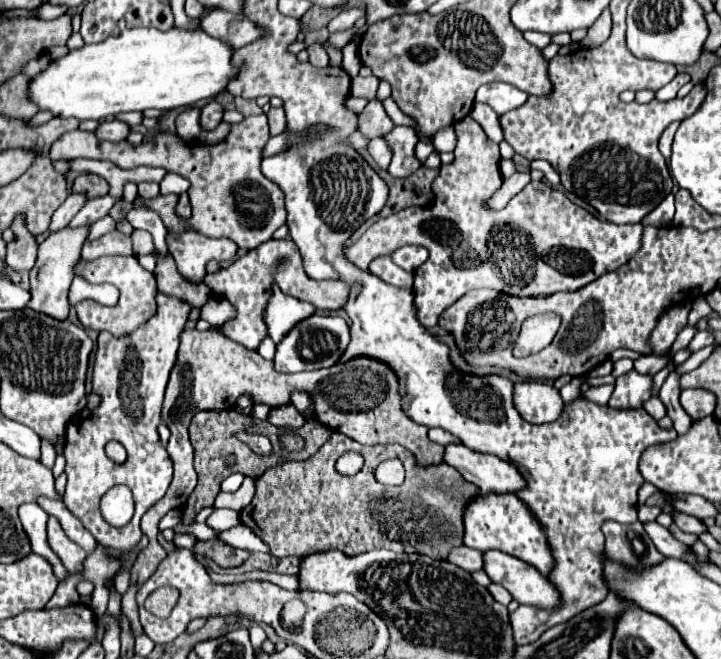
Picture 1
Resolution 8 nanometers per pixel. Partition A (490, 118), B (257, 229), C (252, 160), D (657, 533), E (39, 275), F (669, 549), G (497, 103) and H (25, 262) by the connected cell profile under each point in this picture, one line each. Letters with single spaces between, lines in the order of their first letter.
A
B C
D F
E
G
H

